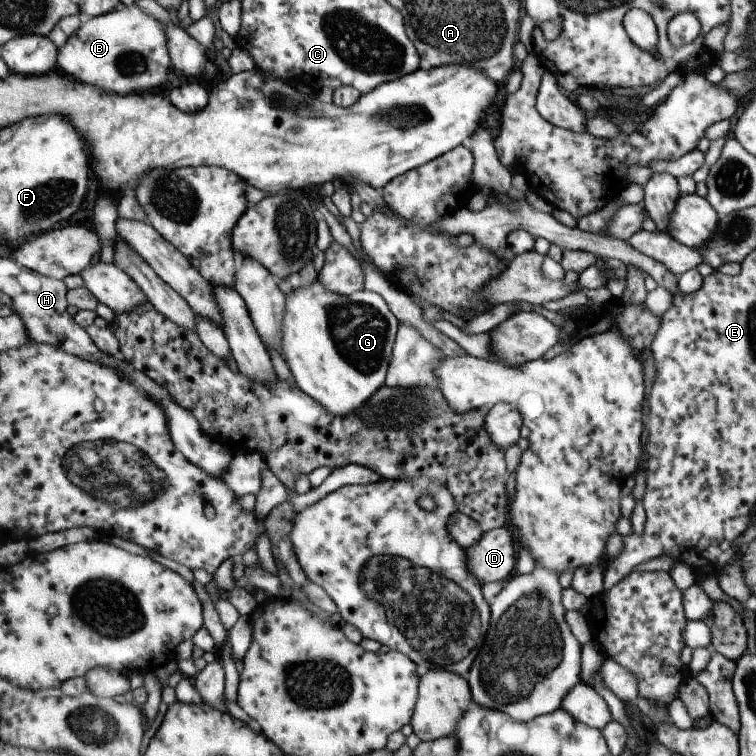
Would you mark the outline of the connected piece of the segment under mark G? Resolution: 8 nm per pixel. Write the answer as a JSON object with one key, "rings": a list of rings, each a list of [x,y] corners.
{"rings":[[[317,281],[311,286],[293,289],[287,298],[287,310],[283,319],[283,354],[296,384],[313,400],[320,402],[337,418],[355,414],[373,398],[376,390],[386,385],[390,361],[394,353],[400,319],[380,294],[363,289],[351,296],[341,296],[325,288]]]}

